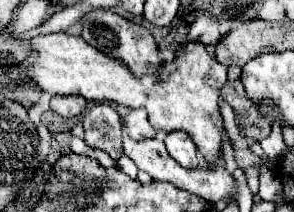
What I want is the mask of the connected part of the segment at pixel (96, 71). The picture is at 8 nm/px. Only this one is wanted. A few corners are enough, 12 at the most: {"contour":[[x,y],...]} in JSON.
{"contour":[[82,38],[30,40],[18,84],[146,108],[208,164],[226,68],[198,42],[136,78]]}

